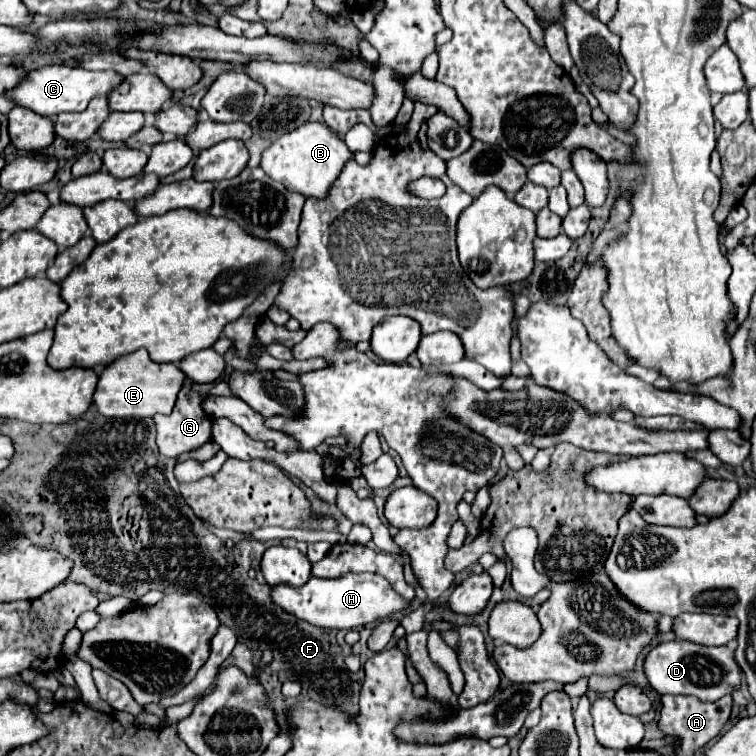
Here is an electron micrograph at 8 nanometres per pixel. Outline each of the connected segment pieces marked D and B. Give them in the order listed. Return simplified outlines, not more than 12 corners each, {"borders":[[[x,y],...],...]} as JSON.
{"borders":[[[663,642],[643,668],[661,696],[715,702],[741,686],[727,646]],[[305,122],[261,154],[291,192],[325,198],[353,154]]]}

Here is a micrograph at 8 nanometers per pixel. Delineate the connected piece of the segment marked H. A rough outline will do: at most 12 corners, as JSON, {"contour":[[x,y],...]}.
{"contour":[[377,574],[273,586],[321,628],[357,628],[409,606]]}

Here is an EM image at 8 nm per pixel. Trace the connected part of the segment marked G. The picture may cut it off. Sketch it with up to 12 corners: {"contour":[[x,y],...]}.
{"contour":[[183,384],[173,414],[153,416],[157,446],[177,458],[211,440],[205,396]]}

